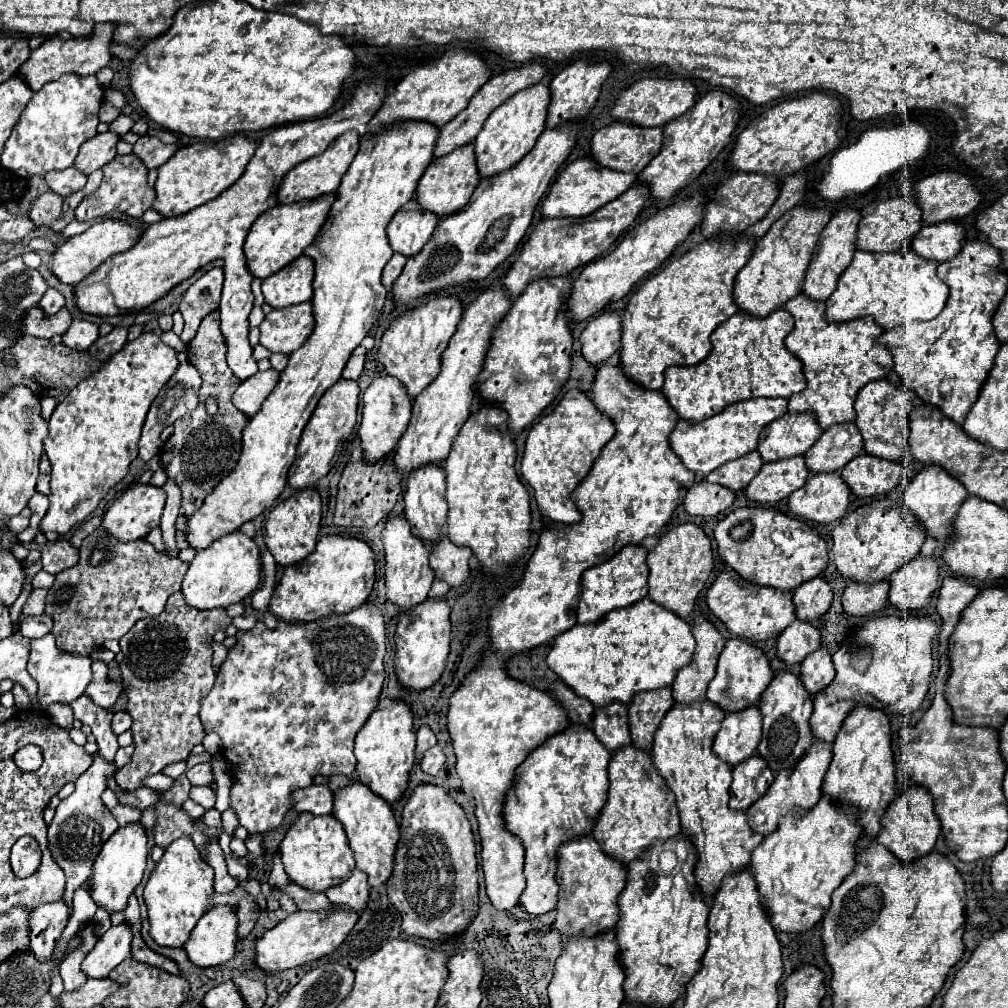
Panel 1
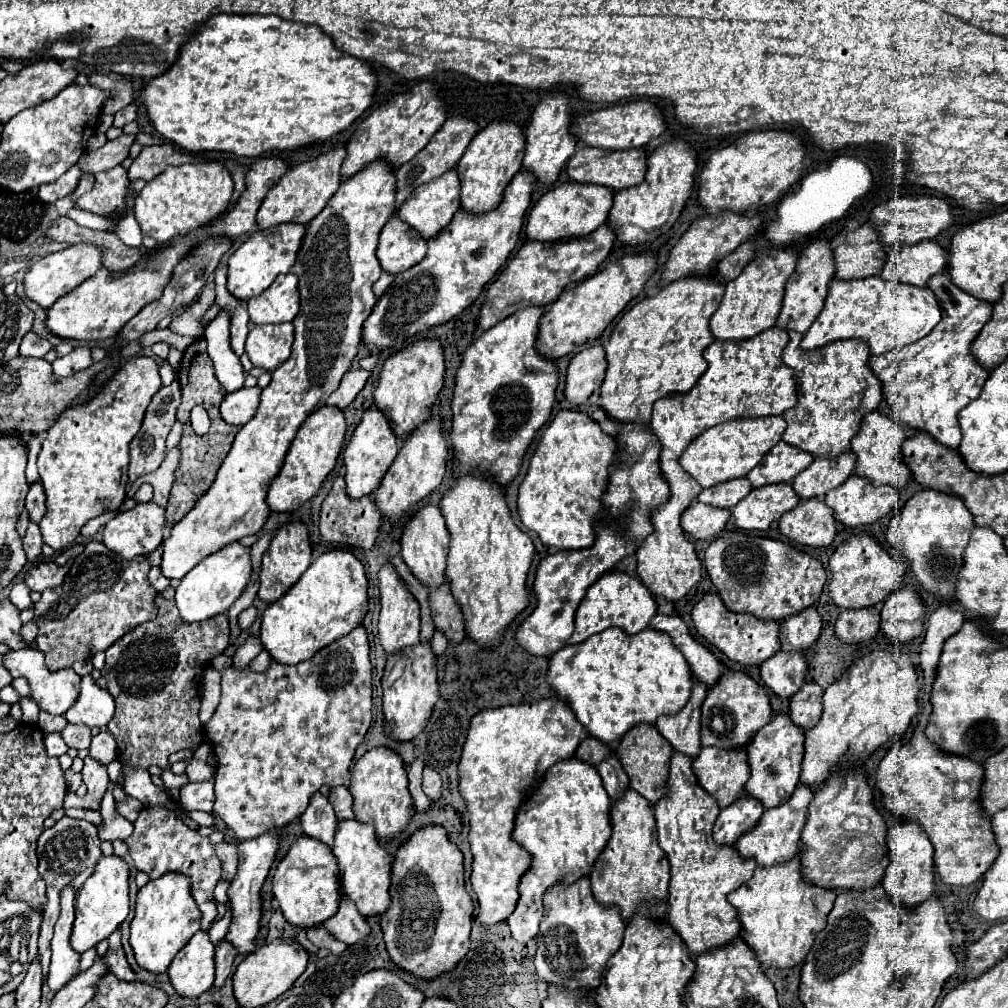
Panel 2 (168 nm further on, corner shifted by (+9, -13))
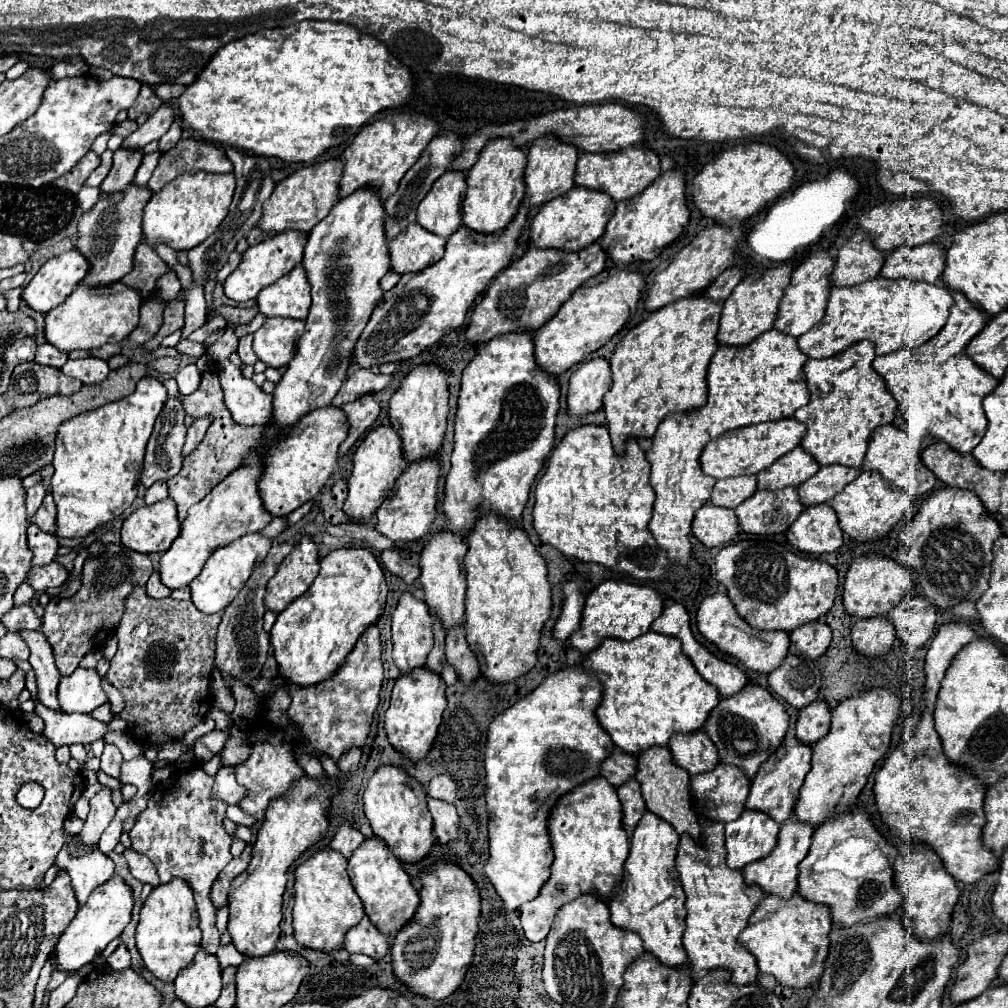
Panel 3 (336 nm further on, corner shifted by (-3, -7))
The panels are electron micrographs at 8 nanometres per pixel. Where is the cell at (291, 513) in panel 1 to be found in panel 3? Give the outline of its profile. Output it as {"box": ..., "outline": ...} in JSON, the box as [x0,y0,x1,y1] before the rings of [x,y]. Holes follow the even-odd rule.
{"box":[264,536,318,612],"outline":[[[302,536],[278,566],[278,572],[268,580],[264,598],[266,608],[282,612],[292,600],[308,590],[318,568],[318,546],[310,536]]]}

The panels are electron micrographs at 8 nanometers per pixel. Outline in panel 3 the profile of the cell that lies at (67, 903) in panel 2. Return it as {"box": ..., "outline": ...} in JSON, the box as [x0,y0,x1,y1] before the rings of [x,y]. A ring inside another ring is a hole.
{"box":[54,835,114,906],"outline":[[[67,835],[66,842],[56,856],[54,865],[70,874],[78,906],[84,906],[90,892],[114,874],[114,862],[108,856],[104,856],[100,850],[92,852],[88,856],[82,856],[82,858],[68,856],[68,842],[70,842],[71,836]]]}

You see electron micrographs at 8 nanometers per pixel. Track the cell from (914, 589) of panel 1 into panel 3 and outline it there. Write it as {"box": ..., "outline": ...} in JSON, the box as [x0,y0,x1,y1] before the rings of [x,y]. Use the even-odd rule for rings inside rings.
{"box":[886,596,938,650],"outline":[[[912,596],[904,598],[898,606],[894,606],[886,614],[886,618],[894,624],[898,638],[908,648],[916,650],[934,634],[938,612],[922,596]]]}

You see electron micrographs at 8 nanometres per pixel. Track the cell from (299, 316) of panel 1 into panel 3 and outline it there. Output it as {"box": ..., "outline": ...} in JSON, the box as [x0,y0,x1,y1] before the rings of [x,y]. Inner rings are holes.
{"box":[254,318,304,368],"outline":[[[266,318],[262,328],[254,332],[254,352],[268,366],[282,368],[294,358],[302,332],[304,320]]]}

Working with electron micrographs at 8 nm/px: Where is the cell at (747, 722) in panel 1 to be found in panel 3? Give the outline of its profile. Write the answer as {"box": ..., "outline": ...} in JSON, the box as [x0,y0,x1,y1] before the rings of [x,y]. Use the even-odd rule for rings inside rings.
{"box":[690,762,752,822],"outline":[[[718,762],[710,772],[702,772],[690,778],[690,788],[692,796],[696,798],[698,812],[704,814],[708,820],[722,820],[722,822],[730,822],[736,820],[736,816],[740,816],[750,792],[750,784],[752,782],[744,770],[724,762]]]}

